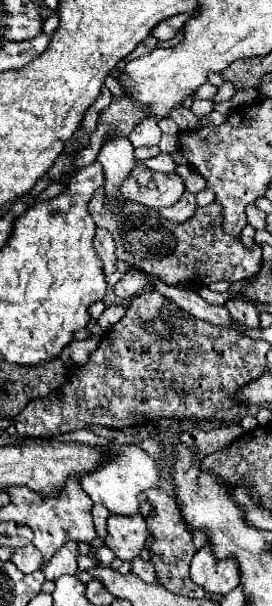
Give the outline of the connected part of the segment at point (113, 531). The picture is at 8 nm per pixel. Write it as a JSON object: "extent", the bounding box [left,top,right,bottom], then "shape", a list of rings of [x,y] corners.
{"extent":[105,514,147,562],"shape":[[[141,514],[133,516],[109,516],[105,546],[115,552],[123,562],[131,562],[141,554],[147,540],[147,526]]]}

